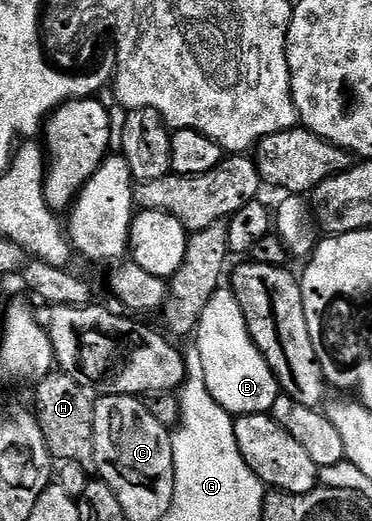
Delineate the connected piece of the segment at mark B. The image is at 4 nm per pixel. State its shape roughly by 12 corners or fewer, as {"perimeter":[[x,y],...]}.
{"perimeter":[[232,287],[197,323],[199,374],[234,417],[272,413],[277,379]]}

